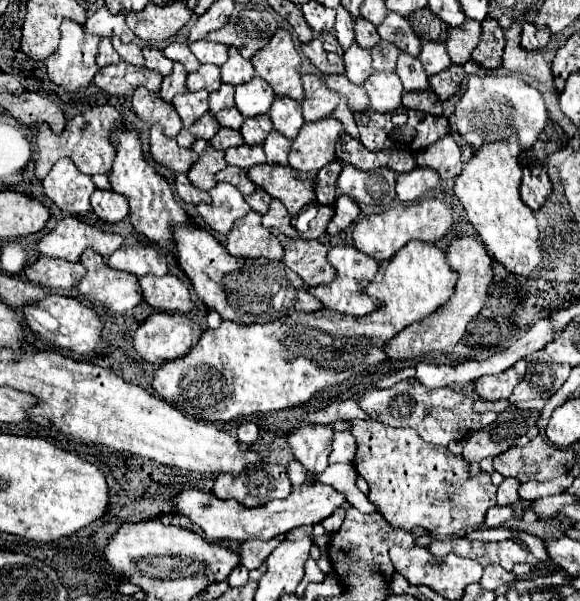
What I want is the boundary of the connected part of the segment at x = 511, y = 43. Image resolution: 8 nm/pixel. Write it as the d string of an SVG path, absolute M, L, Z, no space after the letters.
M514 23L510 29L504 31L506 47L504 47L502 67L510 73L532 75L536 81L544 83L546 89L552 89L554 77L552 77L548 61L544 59L544 55L540 51L526 51L520 45L520 33L522 33L522 25L518 25L518 23Z

